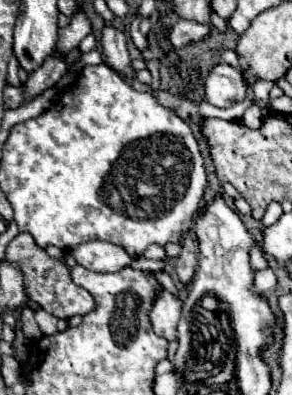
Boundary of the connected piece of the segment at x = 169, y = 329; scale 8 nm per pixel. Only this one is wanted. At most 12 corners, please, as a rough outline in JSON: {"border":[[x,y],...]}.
{"border":[[160,289],[150,313],[154,333],[178,339],[182,301]]}

